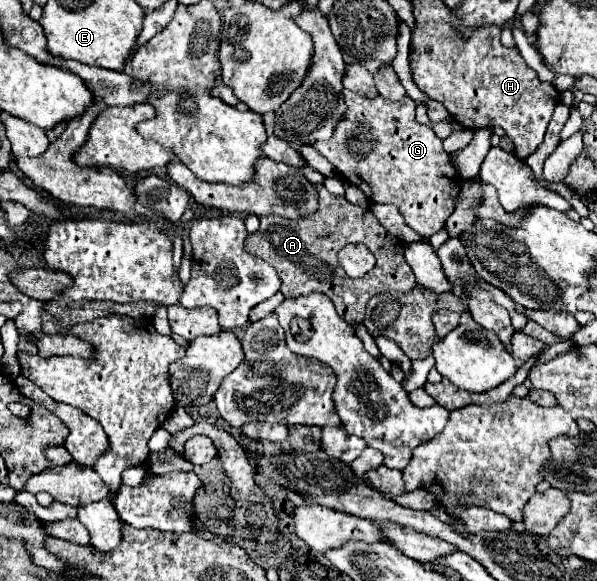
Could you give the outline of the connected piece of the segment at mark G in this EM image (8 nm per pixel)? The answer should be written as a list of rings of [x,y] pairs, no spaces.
[[[344,90],[344,102],[348,114],[336,124],[334,136],[310,146],[328,158],[342,180],[358,186],[368,200],[398,206],[406,224],[420,236],[436,234],[454,212],[462,178],[442,148],[442,140],[414,120],[416,102],[412,98],[400,102],[382,96],[364,98],[350,90]]]

